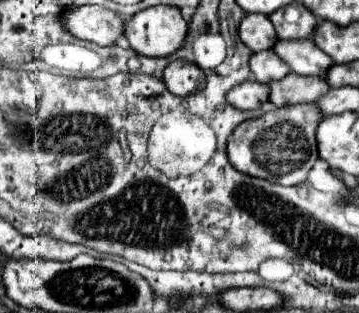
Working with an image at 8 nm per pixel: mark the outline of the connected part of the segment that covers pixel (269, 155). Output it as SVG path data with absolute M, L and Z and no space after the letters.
M297 104L285 108L271 108L261 118L243 122L229 142L227 154L231 164L249 176L275 180L283 186L295 186L307 180L309 170L319 158L315 132L323 114L315 104Z

